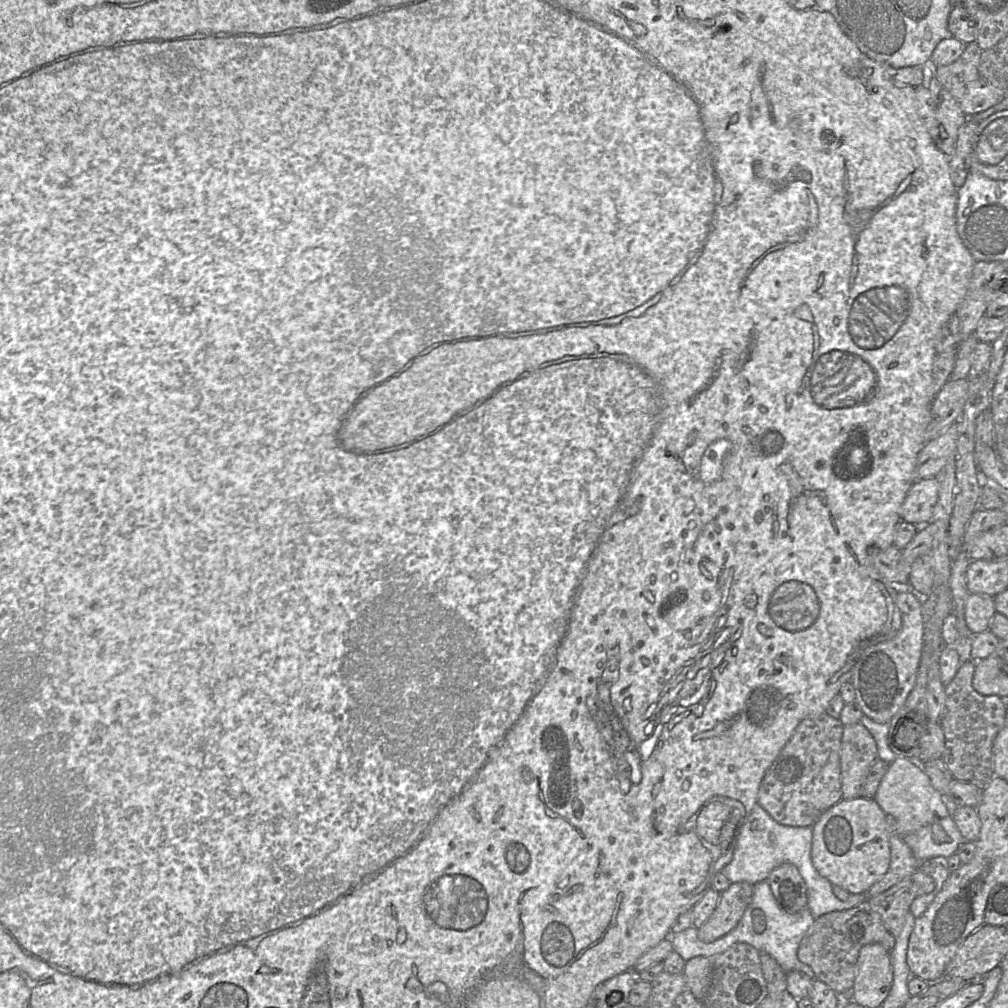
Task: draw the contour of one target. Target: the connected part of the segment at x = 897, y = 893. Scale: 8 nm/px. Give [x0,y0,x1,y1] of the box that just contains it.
[868,869,934,937]

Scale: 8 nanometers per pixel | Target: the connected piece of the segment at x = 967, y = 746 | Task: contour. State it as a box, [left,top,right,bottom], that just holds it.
[940,661,1007,790]

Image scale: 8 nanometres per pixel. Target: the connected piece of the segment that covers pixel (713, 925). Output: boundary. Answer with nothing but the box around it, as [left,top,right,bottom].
[698,882,754,942]

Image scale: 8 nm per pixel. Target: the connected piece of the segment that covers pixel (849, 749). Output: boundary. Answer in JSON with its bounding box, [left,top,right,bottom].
[840,723,878,799]

